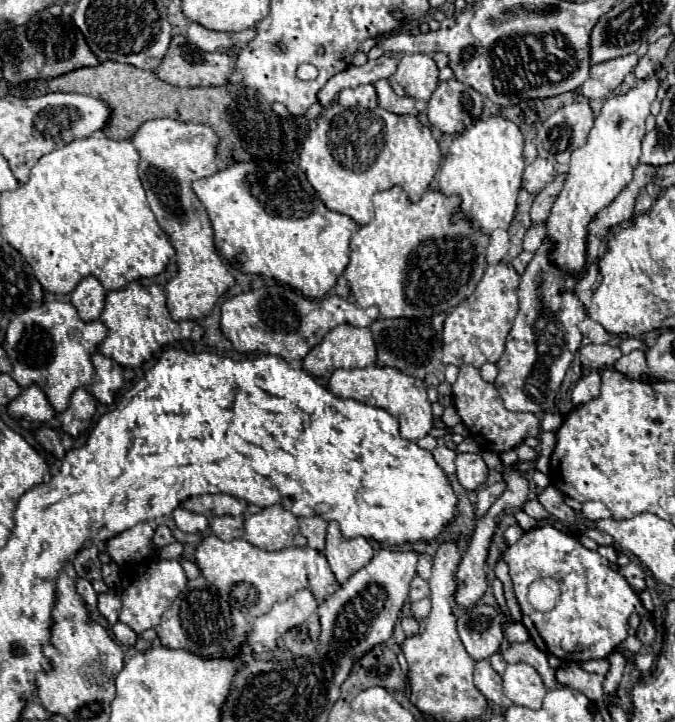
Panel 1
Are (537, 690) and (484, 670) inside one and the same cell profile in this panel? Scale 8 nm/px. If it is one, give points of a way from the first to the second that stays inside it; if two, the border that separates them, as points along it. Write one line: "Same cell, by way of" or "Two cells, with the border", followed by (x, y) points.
Two cells, with the border (502, 675), (504, 694), (506, 694), (506, 696), (510, 698), (510, 700), (513, 702), (513, 705)

